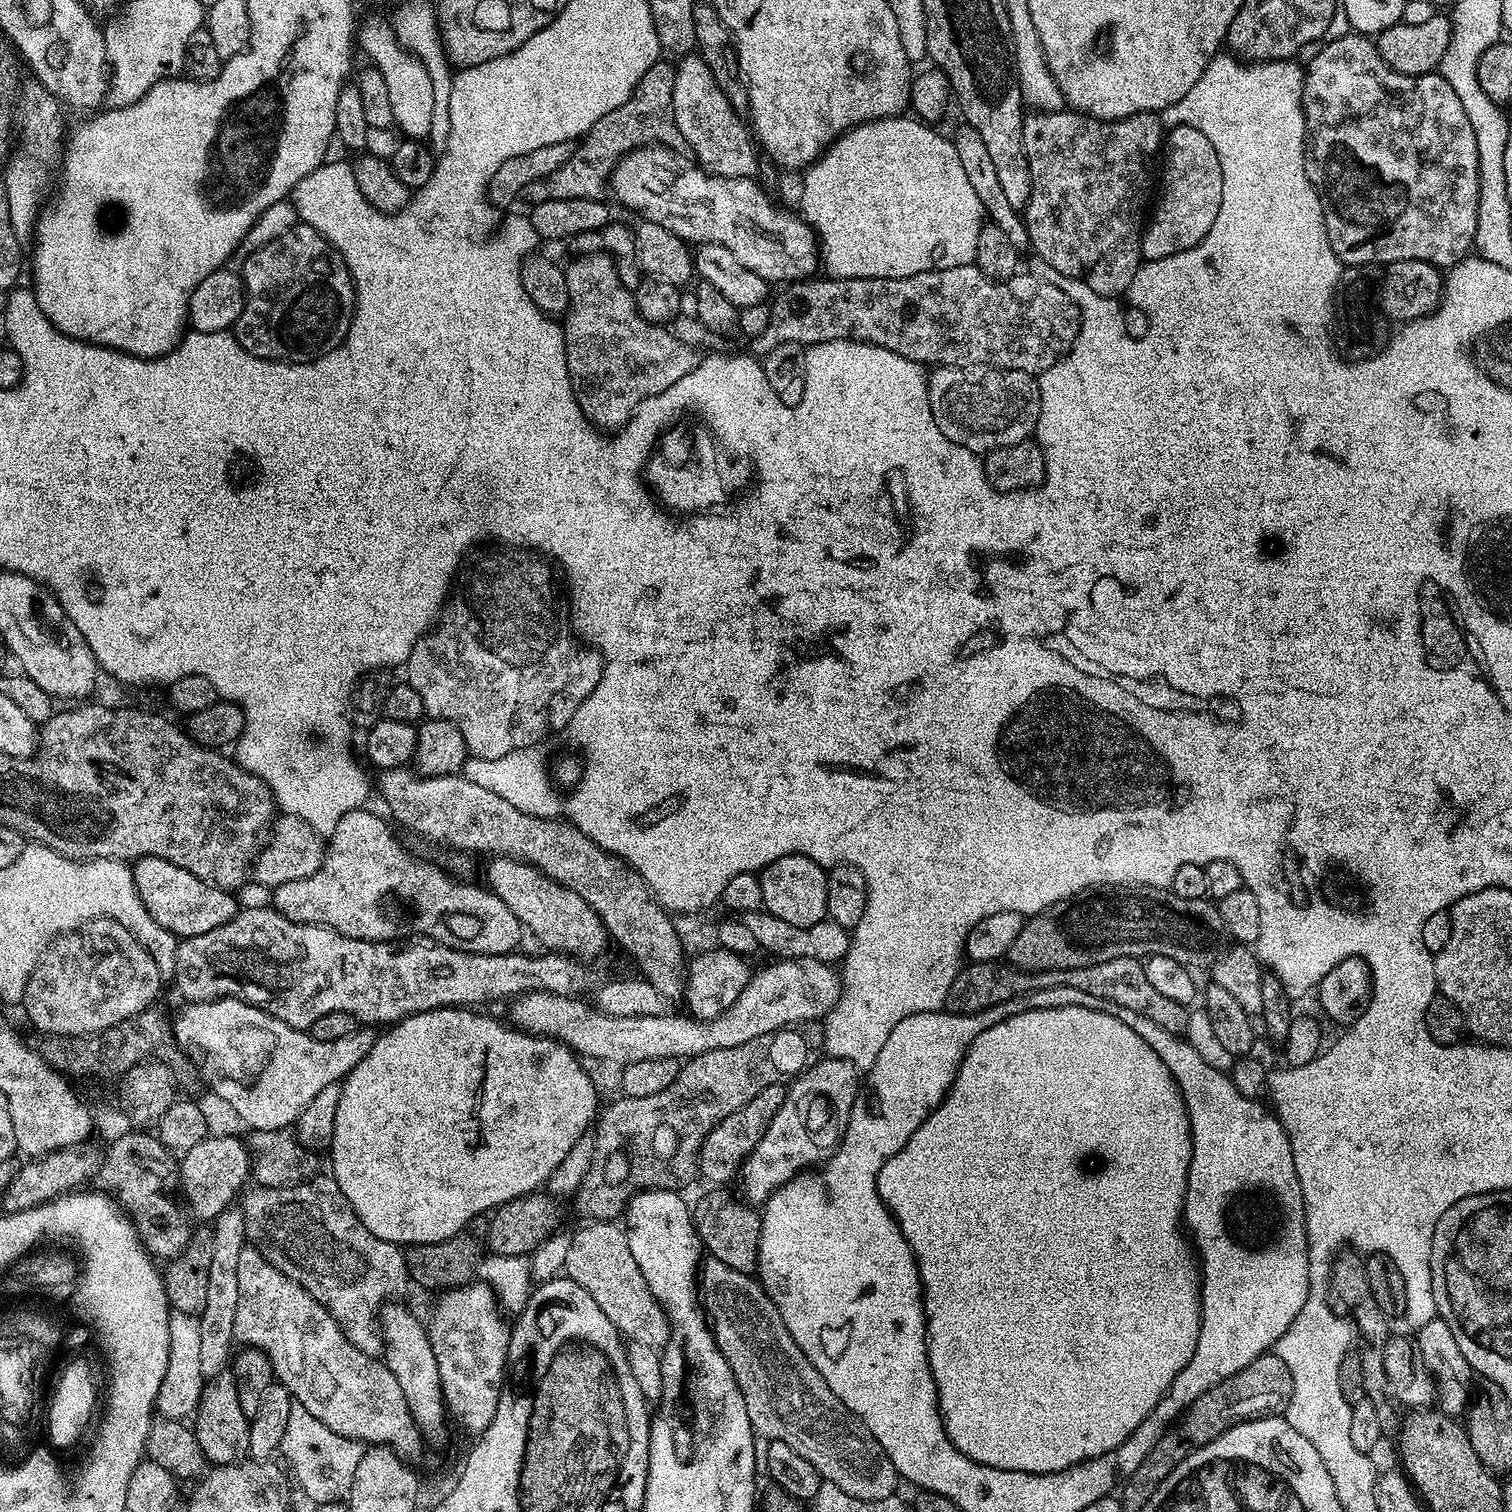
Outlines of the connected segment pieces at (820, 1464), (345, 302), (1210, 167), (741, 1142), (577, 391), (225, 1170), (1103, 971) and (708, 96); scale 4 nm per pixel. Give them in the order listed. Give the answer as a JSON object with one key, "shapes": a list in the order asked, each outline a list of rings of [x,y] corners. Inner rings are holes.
{"shapes":[[[[705,1259],[698,1269],[698,1292],[702,1297],[702,1308],[710,1321],[712,1336],[716,1340],[716,1348],[726,1358],[730,1370],[736,1379],[738,1390],[745,1403],[746,1414],[752,1423],[753,1433],[757,1437],[765,1436],[765,1441],[786,1442],[790,1450],[798,1450],[814,1470],[818,1470],[821,1480],[834,1482],[838,1490],[846,1490],[854,1498],[877,1500],[893,1495],[897,1491],[898,1477],[894,1470],[894,1462],[886,1458],[882,1446],[870,1433],[868,1427],[843,1404],[826,1386],[826,1378],[814,1370],[810,1358],[802,1354],[798,1342],[786,1330],[786,1322],[782,1322],[782,1314],[774,1306],[774,1302],[764,1292],[764,1287],[755,1275],[738,1270],[730,1270],[726,1262]]],[[[297,223],[296,227],[290,229],[286,234],[282,234],[274,242],[270,242],[259,252],[247,257],[243,261],[244,272],[242,271],[242,279],[244,282],[244,295],[246,303],[244,312],[236,319],[234,325],[234,335],[236,340],[247,350],[251,356],[260,356],[263,360],[282,360],[285,362],[311,362],[317,356],[323,356],[324,353],[336,347],[343,340],[347,333],[348,325],[352,321],[352,314],[356,306],[356,289],[352,286],[352,276],[348,272],[343,260],[334,258],[330,251],[330,245],[323,236],[318,234],[318,230],[314,230],[309,224]]],[[[1177,123],[1172,133],[1166,136],[1166,156],[1168,152],[1168,161],[1163,161],[1162,172],[1164,168],[1164,193],[1160,196],[1160,201],[1155,204],[1150,212],[1150,219],[1144,225],[1144,233],[1140,235],[1140,254],[1144,260],[1157,260],[1158,258],[1166,258],[1170,254],[1178,254],[1182,250],[1190,250],[1194,246],[1198,246],[1198,242],[1202,242],[1202,238],[1206,238],[1206,234],[1210,234],[1210,226],[1214,226],[1214,218],[1218,218],[1218,206],[1222,206],[1222,162],[1218,158],[1218,150],[1214,150],[1214,145],[1210,142],[1210,138],[1206,138],[1206,134],[1202,134],[1202,130],[1198,130],[1189,124]]],[[[784,1084],[766,1086],[766,1090],[754,1094],[754,1098],[746,1102],[746,1106],[742,1106],[734,1114],[730,1114],[730,1118],[714,1126],[714,1130],[710,1130],[710,1134],[700,1147],[699,1175],[701,1177],[704,1175],[712,1184],[724,1184],[735,1172],[737,1175],[741,1171],[744,1159],[756,1149],[756,1144],[762,1138],[762,1134],[766,1134],[766,1126],[770,1126],[774,1114],[778,1114],[784,1101],[785,1091]]],[[[603,252],[593,256],[575,257],[572,265],[567,265],[564,277],[568,287],[568,311],[563,319],[564,349],[568,373],[572,379],[572,389],[578,406],[589,424],[597,430],[612,428],[619,430],[631,421],[636,407],[654,394],[662,394],[674,386],[692,368],[702,363],[699,356],[684,340],[679,340],[667,327],[652,324],[644,320],[636,309],[636,298],[633,289],[621,282],[616,272],[616,262]]],[[[209,1134],[202,1142],[198,1142],[198,1146],[194,1146],[194,1150],[183,1153],[181,1160],[184,1161],[178,1164],[178,1181],[184,1187],[184,1196],[189,1204],[187,1207],[190,1212],[192,1207],[191,1215],[197,1221],[215,1221],[235,1201],[232,1199],[241,1195],[240,1187],[250,1180],[252,1158],[247,1143],[236,1136]]],[[[1134,956],[1110,958],[1110,962],[1098,962],[1094,966],[1075,968],[1074,970],[1058,970],[1057,972],[1010,970],[1009,965],[1004,962],[972,962],[967,966],[961,967],[957,971],[946,1001],[947,1011],[959,1012],[961,1016],[968,1016],[972,1012],[985,1012],[988,1008],[1007,1004],[1013,999],[1012,995],[1020,996],[1023,992],[1044,992],[1047,988],[1069,988],[1072,992],[1081,992],[1084,996],[1093,996],[1096,1000],[1105,1000],[1108,1004],[1117,1004],[1120,1008],[1129,1008],[1130,1011],[1145,1016],[1150,1023],[1157,1024],[1160,1027],[1159,1031],[1164,1034],[1180,1034],[1188,1027],[1189,1009],[1183,1004],[1174,1002],[1174,998],[1165,998],[1158,990],[1154,990],[1150,978],[1146,978],[1143,963]]],[[[689,54],[679,59],[675,69],[673,125],[692,148],[699,167],[709,175],[724,179],[755,177],[758,158],[753,135],[747,123],[742,122],[743,117],[726,98],[724,91],[717,86],[704,60],[698,54]]]]}

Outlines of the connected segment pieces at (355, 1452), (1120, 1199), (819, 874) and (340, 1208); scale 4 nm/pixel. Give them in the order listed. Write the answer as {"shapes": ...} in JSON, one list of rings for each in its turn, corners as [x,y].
{"shapes":[[[[293,1402],[290,1406],[290,1419],[286,1421],[286,1434],[284,1435],[284,1443],[282,1445],[282,1456],[285,1456],[286,1459],[292,1463],[292,1472],[291,1475],[294,1477],[296,1475],[296,1480],[300,1483],[300,1488],[305,1492],[306,1495],[309,1496],[310,1499],[313,1500],[316,1506],[321,1504],[335,1504],[337,1502],[343,1501],[345,1497],[347,1497],[348,1491],[350,1490],[350,1486],[354,1482],[354,1470],[358,1470],[358,1462],[362,1462],[362,1454],[366,1451],[365,1445],[361,1443],[359,1440],[351,1440],[350,1438],[346,1438],[342,1434],[338,1434],[334,1430],[330,1430],[323,1424],[322,1422],[318,1422],[318,1418],[314,1418],[314,1414],[310,1414],[310,1410],[306,1410],[306,1406],[302,1406],[301,1404],[297,1404]]],[[[1064,1004],[1064,1005],[1062,1005],[1062,1006],[1061,1006],[1061,1008],[1028,1008],[1028,1009],[1026,1009],[1026,1010],[1025,1010],[1025,1012],[1020,1012],[1020,1010],[1016,1010],[1016,1011],[1013,1011],[1013,1013],[1012,1013],[1012,1015],[1010,1015],[1010,1016],[1007,1016],[1007,1017],[1006,1017],[1006,1018],[1005,1018],[1005,1019],[1004,1019],[1004,1020],[999,1020],[999,1021],[998,1021],[998,1022],[997,1022],[997,1024],[995,1024],[995,1025],[994,1025],[994,1026],[990,1026],[990,1027],[989,1027],[989,1028],[987,1028],[987,1029],[986,1029],[986,1030],[982,1030],[982,1034],[978,1034],[978,1035],[977,1035],[977,1036],[976,1036],[976,1037],[975,1037],[975,1038],[974,1038],[974,1042],[973,1042],[973,1043],[972,1043],[972,1044],[970,1044],[970,1045],[968,1045],[968,1048],[967,1048],[967,1049],[966,1049],[966,1051],[965,1051],[965,1052],[964,1052],[964,1057],[963,1057],[963,1058],[962,1058],[962,1060],[961,1060],[961,1062],[960,1062],[960,1066],[959,1066],[959,1068],[957,1068],[957,1070],[956,1070],[956,1077],[955,1077],[955,1078],[954,1078],[954,1079],[952,1079],[952,1086],[951,1086],[951,1088],[949,1088],[949,1089],[947,1089],[947,1091],[945,1091],[945,1093],[944,1093],[944,1099],[943,1099],[943,1100],[941,1100],[941,1102],[940,1102],[940,1105],[939,1105],[939,1106],[938,1106],[938,1107],[936,1107],[936,1109],[935,1109],[935,1110],[934,1110],[934,1111],[932,1111],[932,1112],[931,1112],[931,1113],[930,1113],[930,1114],[929,1114],[929,1115],[928,1115],[928,1117],[926,1117],[926,1119],[925,1119],[925,1120],[924,1120],[924,1121],[923,1121],[923,1122],[922,1122],[922,1126],[918,1126],[918,1130],[914,1130],[914,1134],[910,1134],[910,1135],[909,1135],[909,1136],[908,1136],[908,1140],[907,1140],[907,1141],[906,1141],[906,1142],[905,1142],[905,1143],[904,1143],[904,1144],[903,1144],[903,1146],[902,1146],[902,1147],[900,1147],[900,1149],[898,1149],[898,1151],[897,1151],[897,1152],[896,1152],[896,1153],[895,1153],[895,1154],[893,1154],[893,1155],[892,1155],[892,1156],[890,1156],[890,1157],[888,1157],[888,1160],[887,1160],[887,1162],[886,1162],[886,1163],[884,1163],[884,1165],[883,1165],[883,1166],[882,1166],[882,1170],[881,1170],[881,1171],[880,1171],[880,1173],[879,1173],[879,1174],[877,1174],[877,1176],[876,1176],[876,1189],[877,1189],[877,1190],[878,1190],[878,1194],[879,1194],[879,1195],[880,1195],[880,1200],[881,1200],[881,1201],[882,1201],[882,1202],[883,1202],[883,1204],[885,1204],[885,1205],[886,1205],[886,1206],[887,1206],[887,1208],[888,1208],[888,1210],[889,1210],[889,1212],[891,1212],[891,1213],[892,1213],[892,1216],[893,1216],[893,1218],[895,1218],[895,1220],[896,1220],[896,1224],[897,1224],[897,1225],[898,1225],[898,1227],[900,1227],[900,1230],[901,1230],[901,1232],[902,1232],[902,1234],[903,1234],[903,1235],[904,1235],[904,1237],[905,1237],[905,1238],[906,1238],[906,1242],[907,1242],[907,1243],[908,1243],[908,1245],[909,1245],[909,1246],[910,1246],[910,1250],[911,1250],[911,1251],[912,1251],[912,1256],[913,1256],[913,1257],[914,1257],[914,1258],[915,1258],[915,1259],[916,1259],[916,1269],[917,1269],[917,1271],[919,1271],[919,1272],[920,1272],[920,1286],[921,1286],[921,1289],[922,1289],[922,1295],[923,1295],[923,1298],[924,1298],[924,1319],[925,1319],[925,1321],[926,1321],[926,1335],[927,1335],[927,1338],[928,1338],[928,1365],[929,1365],[929,1366],[930,1366],[930,1370],[931,1370],[931,1371],[932,1371],[932,1377],[933,1377],[933,1378],[934,1378],[934,1382],[935,1382],[935,1383],[936,1383],[936,1402],[937,1402],[937,1405],[938,1405],[938,1407],[939,1407],[939,1410],[940,1410],[940,1421],[941,1421],[941,1423],[943,1423],[943,1424],[944,1424],[944,1430],[945,1430],[945,1432],[946,1432],[946,1434],[947,1434],[947,1435],[948,1435],[948,1437],[949,1437],[949,1438],[950,1438],[950,1442],[951,1442],[951,1443],[952,1443],[952,1446],[953,1446],[953,1449],[955,1449],[955,1451],[958,1451],[958,1452],[961,1452],[961,1453],[962,1453],[962,1454],[966,1454],[966,1455],[967,1455],[967,1456],[969,1456],[969,1458],[970,1458],[970,1459],[972,1459],[972,1460],[973,1460],[973,1461],[974,1461],[974,1462],[978,1462],[978,1463],[979,1463],[979,1464],[985,1464],[985,1465],[986,1465],[986,1466],[994,1466],[994,1467],[995,1467],[995,1468],[997,1468],[997,1469],[998,1469],[998,1470],[1014,1470],[1014,1471],[1015,1471],[1015,1472],[1038,1472],[1038,1473],[1041,1473],[1041,1472],[1064,1472],[1064,1471],[1065,1471],[1065,1470],[1066,1470],[1066,1469],[1067,1469],[1067,1468],[1073,1468],[1073,1466],[1075,1466],[1075,1464],[1080,1464],[1080,1463],[1082,1463],[1082,1461],[1084,1461],[1084,1460],[1093,1460],[1093,1459],[1094,1459],[1094,1458],[1095,1458],[1095,1457],[1096,1457],[1096,1456],[1101,1456],[1101,1455],[1102,1455],[1102,1454],[1106,1454],[1106,1453],[1107,1453],[1107,1452],[1109,1452],[1109,1451],[1110,1451],[1110,1450],[1114,1450],[1114,1449],[1115,1449],[1115,1448],[1117,1448],[1117,1446],[1118,1446],[1118,1445],[1119,1445],[1119,1444],[1121,1444],[1121,1443],[1122,1443],[1122,1442],[1126,1442],[1126,1438],[1130,1438],[1130,1434],[1131,1434],[1131,1433],[1132,1433],[1132,1432],[1133,1432],[1133,1431],[1134,1431],[1134,1430],[1138,1430],[1138,1426],[1142,1426],[1142,1422],[1143,1422],[1143,1421],[1144,1421],[1144,1420],[1145,1420],[1145,1418],[1146,1418],[1146,1417],[1148,1417],[1148,1415],[1149,1415],[1149,1414],[1150,1414],[1150,1410],[1154,1410],[1154,1406],[1158,1406],[1158,1402],[1159,1402],[1159,1401],[1160,1401],[1160,1399],[1162,1399],[1162,1398],[1163,1398],[1163,1397],[1164,1397],[1164,1395],[1165,1395],[1165,1394],[1166,1394],[1166,1390],[1167,1390],[1167,1389],[1168,1389],[1168,1388],[1169,1388],[1169,1387],[1170,1387],[1170,1385],[1171,1385],[1171,1384],[1172,1384],[1172,1383],[1173,1383],[1173,1382],[1174,1382],[1174,1378],[1178,1378],[1178,1374],[1179,1374],[1179,1373],[1180,1373],[1180,1371],[1182,1371],[1182,1369],[1184,1369],[1184,1368],[1185,1368],[1185,1366],[1187,1366],[1187,1365],[1188,1365],[1188,1363],[1189,1363],[1189,1362],[1190,1362],[1190,1358],[1191,1358],[1191,1357],[1192,1357],[1192,1355],[1193,1355],[1193,1354],[1194,1354],[1194,1346],[1198,1346],[1198,1334],[1199,1334],[1199,1333],[1200,1333],[1200,1290],[1199,1290],[1199,1287],[1198,1287],[1198,1270],[1197,1270],[1197,1267],[1196,1267],[1196,1266],[1195,1266],[1195,1265],[1194,1265],[1194,1256],[1193,1256],[1193,1253],[1192,1253],[1192,1252],[1191,1252],[1191,1251],[1189,1251],[1189,1252],[1190,1252],[1190,1253],[1188,1253],[1188,1252],[1184,1252],[1184,1240],[1183,1240],[1183,1238],[1182,1238],[1182,1237],[1180,1237],[1180,1236],[1179,1236],[1179,1234],[1178,1234],[1178,1233],[1176,1233],[1176,1227],[1177,1227],[1177,1228],[1178,1228],[1178,1229],[1179,1229],[1179,1228],[1180,1228],[1180,1227],[1181,1227],[1181,1224],[1182,1224],[1182,1213],[1183,1213],[1183,1210],[1184,1210],[1184,1187],[1185,1187],[1185,1186],[1186,1186],[1186,1182],[1187,1182],[1187,1181],[1188,1181],[1188,1167],[1189,1167],[1189,1166],[1190,1166],[1190,1158],[1191,1158],[1191,1157],[1192,1157],[1192,1127],[1190,1127],[1190,1126],[1189,1126],[1189,1125],[1188,1125],[1188,1105],[1187,1105],[1187,1104],[1185,1104],[1185,1102],[1184,1102],[1184,1097],[1183,1097],[1183,1096],[1181,1096],[1181,1095],[1180,1095],[1180,1090],[1179,1090],[1179,1088],[1177,1088],[1177,1086],[1176,1086],[1176,1082],[1175,1082],[1175,1080],[1173,1080],[1173,1079],[1172,1079],[1172,1071],[1171,1071],[1171,1070],[1169,1070],[1169,1069],[1168,1069],[1168,1060],[1167,1060],[1167,1059],[1165,1059],[1165,1057],[1163,1057],[1163,1056],[1159,1056],[1159,1055],[1158,1055],[1158,1053],[1157,1053],[1157,1052],[1156,1052],[1156,1049],[1155,1049],[1155,1047],[1153,1047],[1153,1045],[1152,1045],[1152,1044],[1151,1044],[1151,1043],[1149,1043],[1149,1041],[1148,1041],[1148,1044],[1147,1044],[1147,1042],[1146,1042],[1146,1041],[1144,1041],[1144,1040],[1143,1040],[1143,1038],[1142,1038],[1142,1037],[1140,1037],[1140,1036],[1139,1036],[1139,1034],[1138,1034],[1138,1033],[1136,1033],[1136,1032],[1135,1032],[1135,1030],[1134,1030],[1134,1029],[1132,1029],[1132,1028],[1131,1028],[1131,1026],[1130,1026],[1130,1025],[1128,1025],[1128,1024],[1127,1024],[1127,1022],[1126,1022],[1126,1021],[1124,1021],[1124,1020],[1119,1020],[1119,1018],[1118,1018],[1118,1017],[1116,1017],[1116,1016],[1111,1016],[1111,1014],[1110,1014],[1110,1013],[1108,1013],[1108,1012],[1099,1012],[1099,1010],[1098,1010],[1098,1009],[1096,1009],[1096,1008],[1083,1008],[1083,1006],[1082,1006],[1082,1005],[1080,1005],[1080,1004]]],[[[802,854],[783,856],[760,869],[758,875],[762,886],[763,911],[774,918],[782,918],[782,922],[790,922],[790,926],[814,926],[827,917],[828,872],[809,856]]],[[[317,1178],[292,1188],[257,1187],[255,1191],[243,1197],[245,1237],[336,1319],[355,1348],[375,1357],[382,1348],[378,1317],[386,1302],[410,1284],[404,1252],[366,1230],[331,1178]]]]}

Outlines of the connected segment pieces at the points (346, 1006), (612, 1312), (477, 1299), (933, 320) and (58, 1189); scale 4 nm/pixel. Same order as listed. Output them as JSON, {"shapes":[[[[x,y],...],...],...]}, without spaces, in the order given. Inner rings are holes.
{"shapes":[[[[269,906],[262,909],[246,909],[237,911],[233,920],[218,926],[218,930],[210,930],[206,934],[189,936],[181,939],[176,946],[176,971],[174,982],[180,987],[180,992],[188,1002],[198,1000],[221,1000],[227,996],[233,996],[236,1000],[245,1000],[248,1004],[254,1004],[264,1012],[269,1012],[271,1016],[278,1017],[282,1022],[286,1022],[292,1028],[301,1030],[311,1029],[313,1022],[322,1018],[322,1014],[334,1014],[335,1012],[349,1012],[351,1016],[364,1026],[391,1026],[397,1020],[404,1019],[405,1016],[412,1016],[415,1012],[429,1012],[435,1008],[450,1008],[453,1006],[484,1006],[491,1000],[511,1001],[518,996],[529,994],[547,994],[557,998],[576,998],[588,988],[588,972],[583,968],[579,959],[567,954],[561,954],[551,950],[545,951],[545,956],[523,956],[523,951],[507,952],[497,956],[487,956],[477,952],[463,952],[457,948],[448,948],[445,944],[435,942],[420,942],[424,944],[404,944],[401,948],[395,948],[392,942],[377,942],[374,940],[351,940],[348,936],[343,936],[341,932],[335,932],[333,928],[326,928],[318,924],[299,924],[290,918],[286,918],[282,913],[276,911],[275,907]]],[[[588,1222],[585,1225],[573,1234],[568,1249],[562,1252],[563,1275],[578,1282],[578,1286],[602,1306],[602,1314],[614,1322],[625,1341],[663,1349],[670,1339],[668,1315],[654,1298],[650,1286],[646,1286],[646,1278],[642,1278],[634,1254],[630,1254],[627,1231],[616,1222]]],[[[473,1282],[462,1288],[445,1291],[436,1304],[432,1325],[426,1331],[437,1359],[444,1407],[471,1434],[479,1434],[490,1426],[498,1398],[506,1384],[510,1328],[495,1312],[498,1300],[493,1289],[484,1282]]],[[[975,263],[963,264],[957,268],[938,268],[922,274],[914,274],[910,278],[901,280],[883,280],[882,278],[850,278],[849,280],[837,280],[835,278],[823,278],[816,280],[809,278],[799,282],[789,283],[780,293],[775,296],[770,304],[770,322],[766,322],[766,330],[762,336],[751,337],[751,351],[757,357],[767,356],[768,350],[774,344],[798,344],[801,346],[811,346],[821,344],[830,340],[862,340],[866,344],[877,344],[879,348],[890,350],[893,354],[902,354],[906,358],[918,361],[925,366],[935,366],[939,361],[943,361],[950,367],[960,367],[969,364],[972,360],[992,360],[993,362],[1005,362],[1009,368],[1039,374],[1050,370],[1057,359],[1064,355],[1076,341],[1076,336],[1080,332],[1080,311],[1076,309],[1076,303],[1068,297],[1067,291],[1061,289],[1056,284],[1051,284],[1048,280],[1039,280],[1036,276],[1023,276],[1017,274],[1009,276],[1006,280],[994,280],[987,276],[981,268],[977,268]]],[[[73,1146],[48,1153],[44,1157],[25,1161],[17,1169],[17,1175],[8,1183],[7,1190],[2,1194],[5,1213],[25,1212],[36,1208],[39,1204],[63,1195],[68,1191],[81,1187],[86,1180],[95,1179],[106,1159],[105,1151],[90,1146]]]]}

